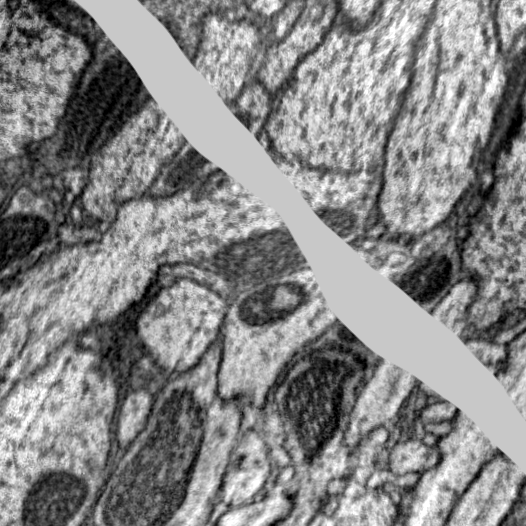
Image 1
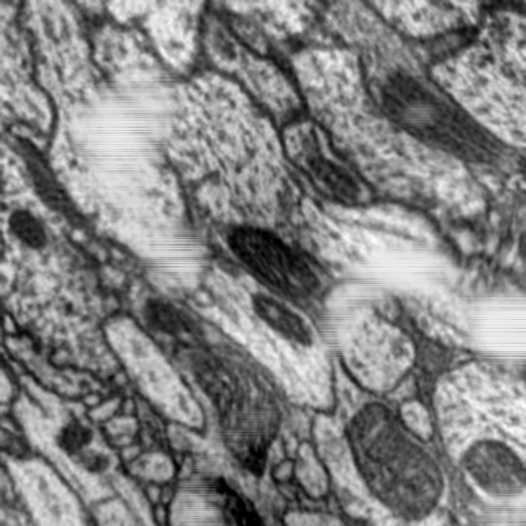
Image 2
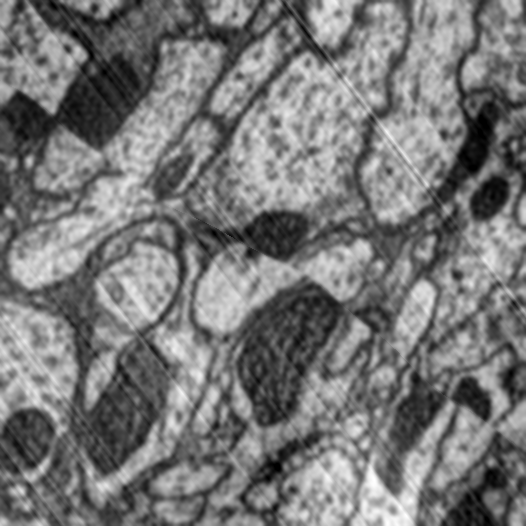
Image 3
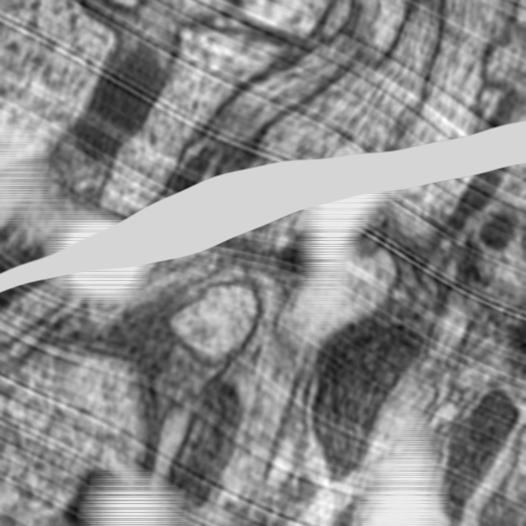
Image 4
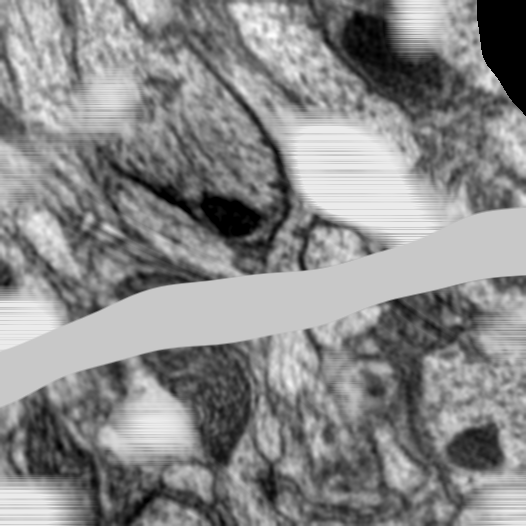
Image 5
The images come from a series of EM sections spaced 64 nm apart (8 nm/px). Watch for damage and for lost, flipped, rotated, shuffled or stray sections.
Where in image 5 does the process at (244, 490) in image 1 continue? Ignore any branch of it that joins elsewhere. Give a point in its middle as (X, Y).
(266, 429)

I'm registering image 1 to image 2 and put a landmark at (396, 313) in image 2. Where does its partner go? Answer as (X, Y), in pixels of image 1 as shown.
(151, 283)

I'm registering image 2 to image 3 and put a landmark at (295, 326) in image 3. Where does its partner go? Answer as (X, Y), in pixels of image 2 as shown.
(228, 373)

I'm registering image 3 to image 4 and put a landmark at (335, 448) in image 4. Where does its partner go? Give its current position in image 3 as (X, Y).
(263, 395)

